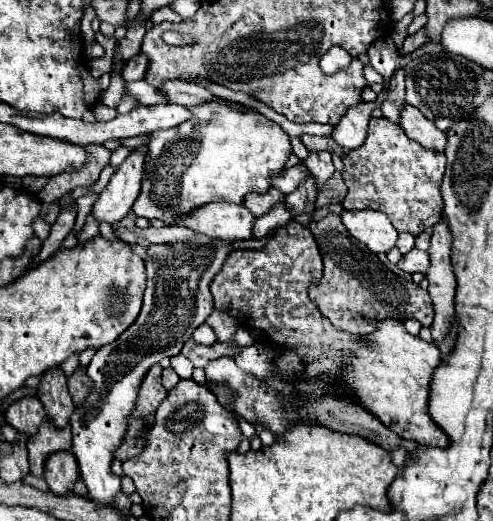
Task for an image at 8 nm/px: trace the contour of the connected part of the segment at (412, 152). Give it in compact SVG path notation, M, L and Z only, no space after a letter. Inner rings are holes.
M370 119L368 137L362 147L352 149L344 155L344 181L348 195L342 201L344 209L362 211L378 209L384 211L398 231L412 235L432 227L442 213L442 177L446 169L446 155L424 149L412 141L404 129L388 119Z

